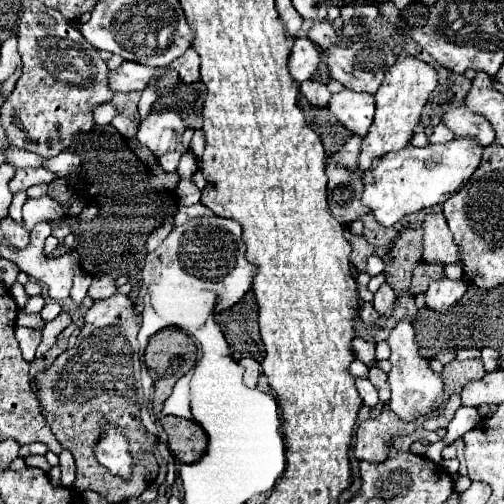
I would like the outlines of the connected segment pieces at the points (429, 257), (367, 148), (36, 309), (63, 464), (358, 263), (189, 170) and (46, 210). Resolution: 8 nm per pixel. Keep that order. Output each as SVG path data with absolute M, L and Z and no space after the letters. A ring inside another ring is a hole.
M430 214L424 220L424 262L432 264L458 264L460 248L452 238L452 232L442 214Z
M400 54L396 66L388 70L384 76L378 92L376 92L376 118L372 124L372 130L368 138L362 142L362 152L360 152L360 172L368 172L372 168L372 162L388 152L398 152L404 146L410 146L410 140L414 136L414 128L418 126L422 118L422 108L428 102L432 90L438 86L438 74L432 66L426 62Z
M32 296L20 312L24 314L39 313L44 305L45 301L42 296Z
M62 450L60 452L60 470L62 470L62 486L72 486L74 484L74 472L76 472L76 468L74 468L74 458L72 458L72 454L68 452L68 450Z
M344 228L344 238L346 238L346 240L350 242L350 246L352 246L350 260L352 260L354 268L356 268L358 272L364 272L364 268L366 268L366 260L374 254L374 248L372 248L362 236L352 234L348 228Z
M190 152L190 154L184 154L182 160L180 160L180 166L178 166L178 176L180 176L182 180L190 180L192 174L196 172L196 166L198 166L198 162L196 162L194 154L192 154L192 152Z
M48 195L36 199L28 199L24 204L24 228L30 232L38 222L52 222L64 216L62 206L48 198Z

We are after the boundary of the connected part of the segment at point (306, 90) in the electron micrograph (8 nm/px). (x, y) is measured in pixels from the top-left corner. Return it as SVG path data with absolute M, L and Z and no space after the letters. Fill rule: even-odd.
M308 80L308 82L302 82L300 84L300 90L302 94L308 98L308 102L312 106L318 106L318 108L326 108L328 106L328 100L330 100L330 90L326 88L326 84L318 82L318 80Z

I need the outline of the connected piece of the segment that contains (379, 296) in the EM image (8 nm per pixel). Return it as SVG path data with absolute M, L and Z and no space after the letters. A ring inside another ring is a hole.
M382 284L380 290L374 294L374 308L376 308L376 312L382 314L382 316L392 316L394 304L396 304L394 290L388 284Z

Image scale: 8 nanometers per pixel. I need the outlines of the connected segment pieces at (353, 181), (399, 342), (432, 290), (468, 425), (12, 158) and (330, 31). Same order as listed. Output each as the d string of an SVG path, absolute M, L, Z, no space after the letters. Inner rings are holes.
M330 162L326 166L326 174L328 174L328 204L340 224L348 226L354 220L360 220L362 216L370 214L368 206L360 202L364 182L356 172L352 174L348 168Z
M408 320L398 322L398 326L390 332L390 348L392 348L392 370L388 372L388 382L392 388L390 410L404 422L416 420L420 416L430 416L434 410L442 406L444 400L444 380L442 374L430 368L430 362L418 354L418 344L414 340L414 328Z
M448 278L436 280L426 290L426 306L436 312L448 312L448 308L458 304L458 300L464 296L464 292L466 292L464 280L460 280L460 282L448 280Z
M461 406L450 421L444 437L445 443L461 438L466 432L478 426L481 416L474 407Z
M14 146L8 148L8 162L14 164L16 168L40 168L40 166L44 166L44 158L40 158L38 154L14 148Z
M318 22L318 24L314 24L314 28L310 30L310 34L308 34L322 50L326 50L326 46L330 48L334 42L338 42L340 40L340 36L338 36L338 32L334 32L334 28L332 28L332 24L330 22Z

